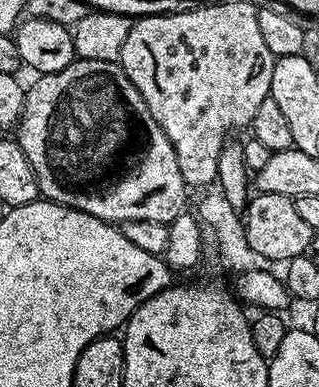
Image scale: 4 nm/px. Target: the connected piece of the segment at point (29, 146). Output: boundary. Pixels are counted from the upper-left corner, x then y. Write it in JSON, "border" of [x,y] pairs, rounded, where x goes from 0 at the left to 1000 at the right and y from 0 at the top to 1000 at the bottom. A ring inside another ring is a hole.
{"border":[[[238,152],[213,173],[201,173],[201,183],[138,189],[103,204],[110,209],[91,212],[82,235],[82,264],[69,302],[56,310],[50,359],[63,370],[75,401],[88,401],[88,421],[100,421],[100,442],[113,442],[119,494],[141,517],[169,519],[179,530],[201,535],[226,535],[238,545],[263,545],[301,566],[348,576],[473,571],[530,581],[539,566],[552,566],[552,556],[577,548],[586,537],[589,481],[577,452],[564,452],[564,421],[552,411],[552,390],[539,380],[527,349],[514,349],[502,318],[489,318],[489,307],[476,307],[476,287],[464,287],[464,266],[451,266],[451,245],[439,245],[439,235],[420,222],[414,204],[401,204],[401,194],[370,158],[317,160],[298,152]]]}

